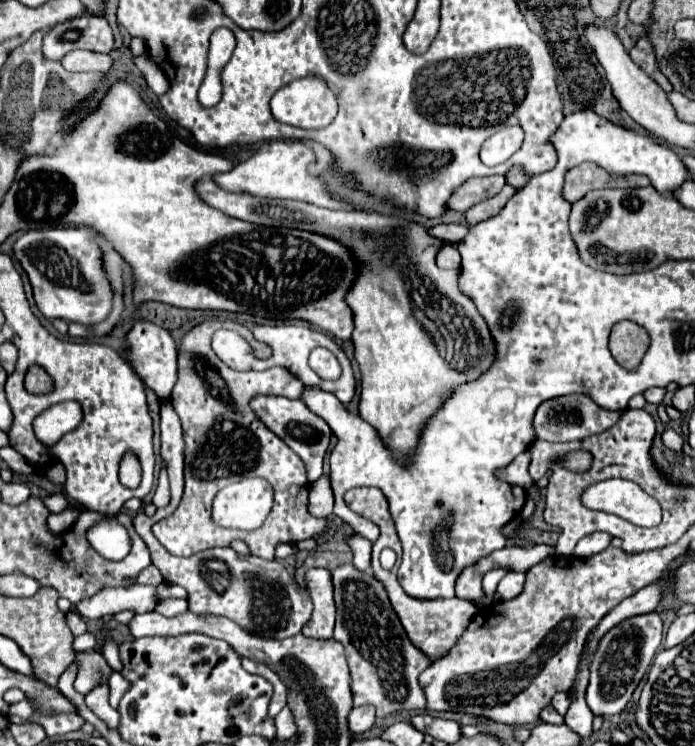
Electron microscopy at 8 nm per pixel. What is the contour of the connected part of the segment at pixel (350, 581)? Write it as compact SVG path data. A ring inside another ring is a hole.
M342 564L336 568L332 572L332 582L336 600L334 638L346 648L354 706L372 704L378 718L398 710L424 710L426 698L418 684L418 676L434 664L434 660L428 660L428 654L412 646L390 606L384 586L372 576L372 572L360 572L354 564Z

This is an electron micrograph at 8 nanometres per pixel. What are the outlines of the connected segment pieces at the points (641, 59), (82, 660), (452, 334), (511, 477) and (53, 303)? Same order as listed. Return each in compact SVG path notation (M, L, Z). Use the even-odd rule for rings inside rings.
M644 36L636 42L636 46L630 50L630 58L664 90L664 92L670 92L672 90L672 84L664 78L664 74L658 70L658 64L656 64L656 58L654 58L654 50L652 50L652 44L650 40Z
M98 650L78 652L74 662L78 666L78 676L74 680L74 688L80 694L88 694L100 682L108 682L110 674L112 674L112 668L104 662L104 656Z
M202 178L200 182L196 182L196 194L200 194L200 198L208 202L208 206L222 210L232 218L248 220L260 226L310 230L336 238L354 250L354 256L360 262L360 274L350 292L346 294L346 302L354 312L356 328L352 334L352 342L362 372L360 416L378 430L380 438L384 438L384 444L388 448L396 452L406 452L414 448L426 418L440 408L446 390L476 380L494 362L494 354L480 354L480 326L476 306L458 290L458 272L442 270L436 266L434 258L442 246L442 240L428 236L424 226L418 226L400 216L340 212L296 200L270 200L256 198L250 194L230 194L218 188L210 178Z
M522 452L512 460L512 464L502 472L500 476L506 478L510 484L518 484L522 488L528 488L532 484L532 478L528 476L528 464L530 464L530 452Z
M88 228L32 229L14 242L14 256L26 270L36 306L46 318L94 324L108 316L112 292L102 272L102 248L104 240Z

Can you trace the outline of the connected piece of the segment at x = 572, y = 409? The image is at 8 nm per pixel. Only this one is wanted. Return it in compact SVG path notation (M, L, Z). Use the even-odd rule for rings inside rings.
M568 394L568 396L560 396L560 398L552 398L548 402L544 402L534 418L534 428L536 428L536 436L540 440L548 440L548 442L570 442L570 440L580 440L586 438L590 434L598 434L606 428L610 428L612 424L616 424L616 420L620 418L622 412L608 412L604 408L600 408L598 404L594 404L590 398L582 396L582 394Z

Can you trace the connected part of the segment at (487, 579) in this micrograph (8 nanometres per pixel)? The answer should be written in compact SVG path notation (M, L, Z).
M496 568L496 570L490 570L488 574L484 574L484 580L482 580L482 590L484 590L484 596L480 600L474 600L472 604L476 608L482 608L482 606L488 606L494 602L494 594L496 594L496 586L498 582L508 574L507 569Z

